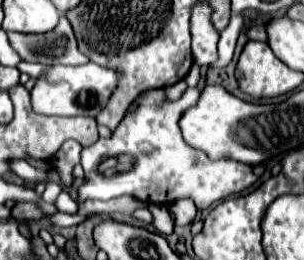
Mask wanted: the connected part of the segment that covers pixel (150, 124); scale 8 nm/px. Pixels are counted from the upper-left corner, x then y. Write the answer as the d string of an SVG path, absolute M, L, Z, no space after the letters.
M164 89L144 91L136 99L134 109L128 111L116 131L112 131L112 137L98 139L82 151L84 183L78 187L78 205L88 199L108 201L118 195L132 195L146 203L172 203L190 197L198 209L206 209L250 187L256 181L250 165L234 159L214 161L204 151L186 145L178 121L186 109L198 103L198 97L198 89L186 89L176 101L168 101Z

